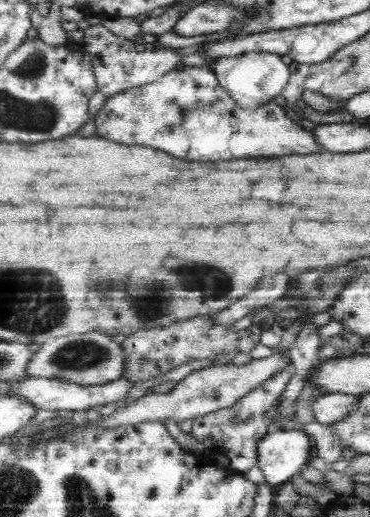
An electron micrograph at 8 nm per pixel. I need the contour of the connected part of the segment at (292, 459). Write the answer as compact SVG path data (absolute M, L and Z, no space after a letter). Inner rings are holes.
M279 430L259 440L258 466L272 488L283 485L307 468L311 439L305 431Z

